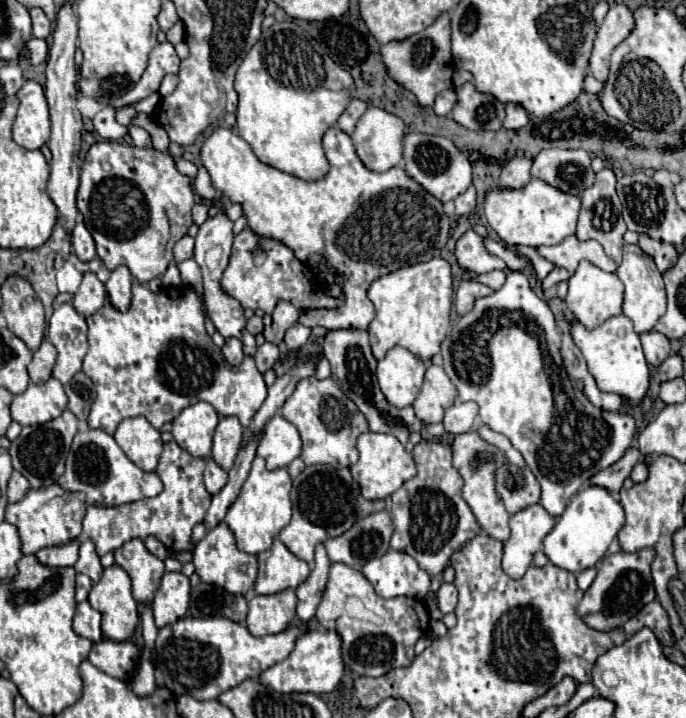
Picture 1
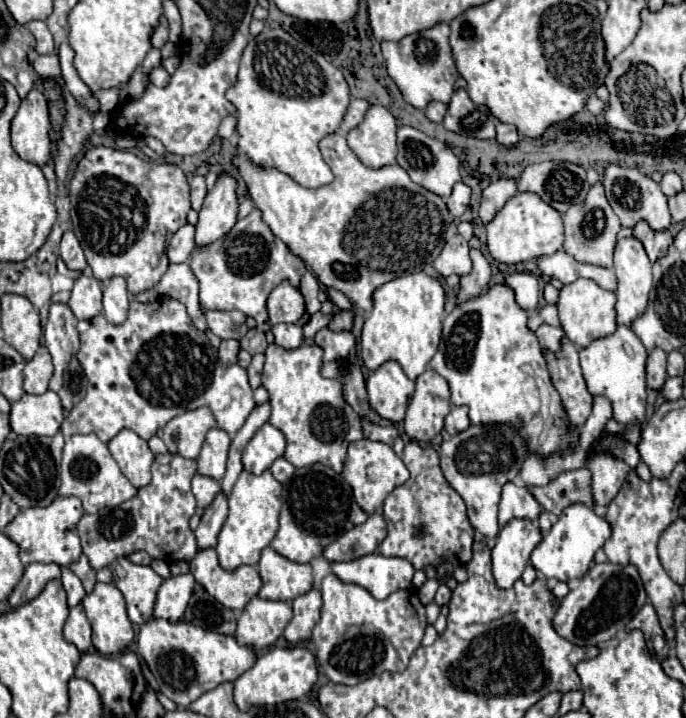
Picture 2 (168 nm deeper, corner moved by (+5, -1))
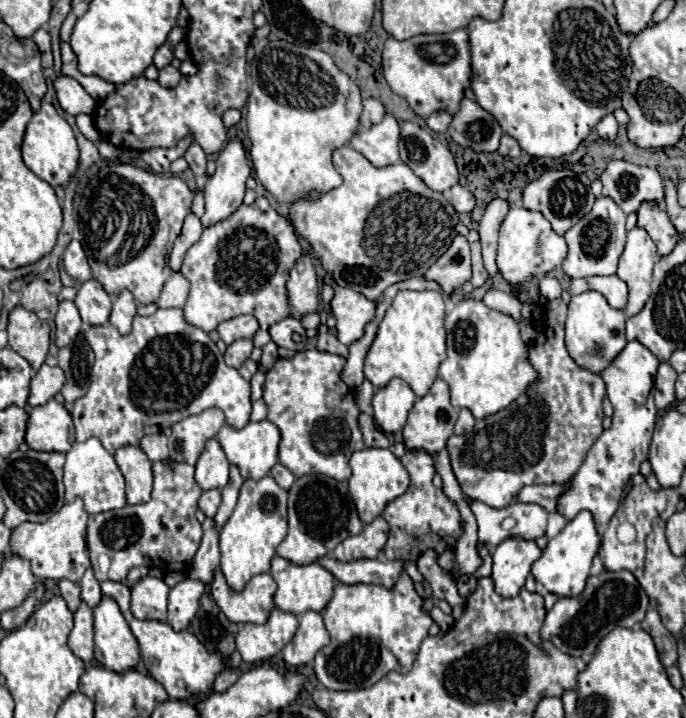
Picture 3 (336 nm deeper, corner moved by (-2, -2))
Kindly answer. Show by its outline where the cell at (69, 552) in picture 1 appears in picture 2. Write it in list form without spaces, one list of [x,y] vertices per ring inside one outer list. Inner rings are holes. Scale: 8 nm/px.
[[[41,562],[25,566],[25,572],[23,572],[21,582],[15,586],[15,590],[13,590],[11,596],[9,596],[11,608],[21,606],[21,604],[33,600],[33,598],[43,590],[43,586],[45,586],[49,580],[59,578],[59,576],[61,576],[61,566],[41,564]]]

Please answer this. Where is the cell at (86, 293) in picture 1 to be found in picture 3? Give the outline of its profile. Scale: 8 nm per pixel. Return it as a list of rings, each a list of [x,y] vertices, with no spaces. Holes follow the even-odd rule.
[[[94,279],[80,285],[74,303],[80,311],[82,321],[88,325],[104,325],[110,317],[112,301],[104,287],[100,287],[100,283]]]

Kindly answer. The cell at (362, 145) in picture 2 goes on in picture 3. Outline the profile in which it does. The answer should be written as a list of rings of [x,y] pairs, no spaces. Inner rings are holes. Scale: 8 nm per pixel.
[[[384,115],[384,119],[376,125],[370,127],[368,131],[360,129],[356,133],[356,137],[350,141],[350,147],[356,149],[358,153],[362,153],[374,167],[386,167],[386,165],[394,165],[398,163],[398,139],[400,139],[400,125],[392,115]]]

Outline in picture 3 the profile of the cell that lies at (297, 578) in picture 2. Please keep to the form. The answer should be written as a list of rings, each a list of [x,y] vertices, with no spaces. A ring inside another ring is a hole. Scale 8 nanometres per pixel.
[[[274,557],[272,559],[272,569],[270,575],[274,577],[274,581],[278,583],[278,591],[274,595],[274,603],[278,609],[288,611],[292,615],[302,615],[304,611],[316,611],[322,613],[322,609],[328,605],[336,579],[334,575],[324,569],[318,563],[310,563],[310,565],[294,565],[282,557]]]

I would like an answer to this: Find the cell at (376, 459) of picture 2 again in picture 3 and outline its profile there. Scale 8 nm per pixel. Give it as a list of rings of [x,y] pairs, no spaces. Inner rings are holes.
[[[362,449],[356,451],[350,459],[350,467],[352,467],[352,477],[348,481],[348,489],[350,495],[354,499],[356,511],[360,515],[360,521],[364,523],[364,527],[368,523],[372,523],[372,519],[376,519],[378,515],[382,515],[384,507],[400,497],[410,483],[408,471],[404,469],[404,465],[400,463],[398,457],[394,457],[394,453],[390,449]]]

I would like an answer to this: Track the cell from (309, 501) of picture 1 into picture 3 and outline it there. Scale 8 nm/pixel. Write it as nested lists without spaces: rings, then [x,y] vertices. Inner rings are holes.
[[[304,475],[294,481],[288,497],[288,535],[276,547],[276,553],[296,565],[308,565],[328,555],[346,537],[358,535],[362,521],[348,493],[348,483],[326,475]]]

